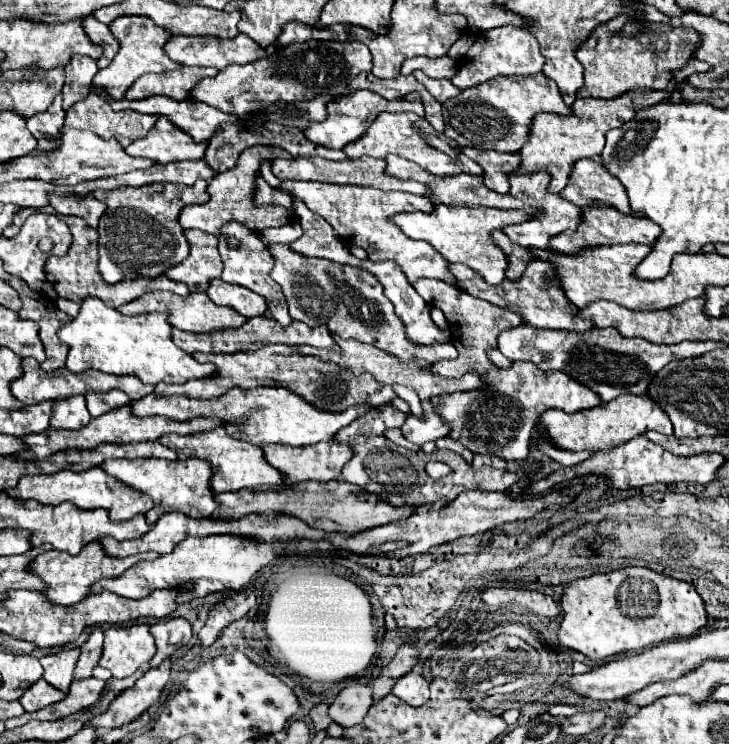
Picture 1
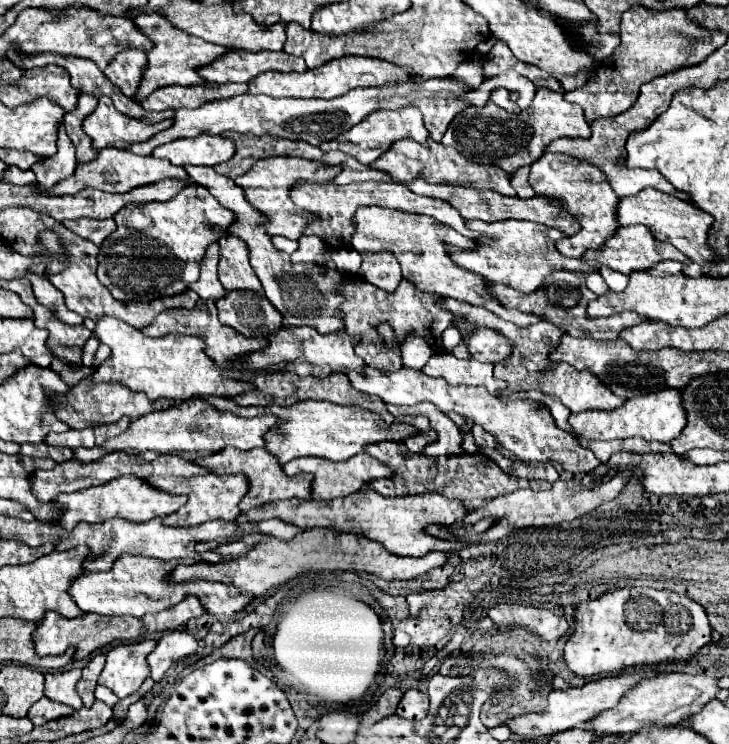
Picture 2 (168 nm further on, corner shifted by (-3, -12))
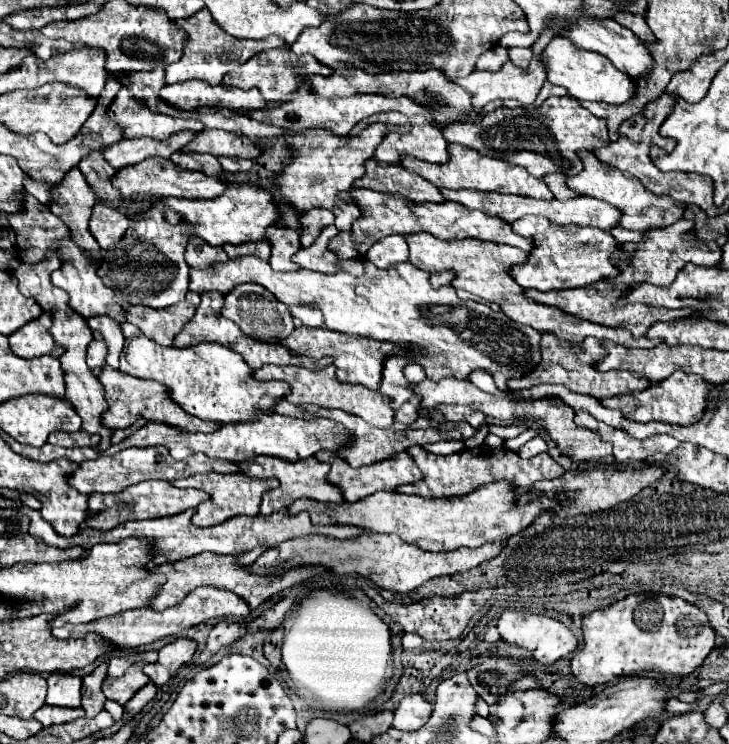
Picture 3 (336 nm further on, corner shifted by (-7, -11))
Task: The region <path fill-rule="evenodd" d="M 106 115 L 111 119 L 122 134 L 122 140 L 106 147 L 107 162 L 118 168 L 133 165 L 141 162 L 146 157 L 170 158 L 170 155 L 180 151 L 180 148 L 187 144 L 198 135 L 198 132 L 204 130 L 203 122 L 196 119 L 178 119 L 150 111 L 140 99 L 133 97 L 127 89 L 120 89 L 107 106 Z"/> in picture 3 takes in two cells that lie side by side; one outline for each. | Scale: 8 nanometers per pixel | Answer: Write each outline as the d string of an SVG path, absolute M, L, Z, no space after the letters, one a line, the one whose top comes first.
M120 89L107 106L106 115L122 134L122 139L150 138L167 139L175 132L204 130L203 122L196 119L178 119L150 111L140 99L133 97L127 89Z
M184 130L175 132L167 139L156 140L150 138L122 139L106 147L107 162L118 168L141 162L146 157L170 158L170 155L180 151L180 148L198 135L198 132Z

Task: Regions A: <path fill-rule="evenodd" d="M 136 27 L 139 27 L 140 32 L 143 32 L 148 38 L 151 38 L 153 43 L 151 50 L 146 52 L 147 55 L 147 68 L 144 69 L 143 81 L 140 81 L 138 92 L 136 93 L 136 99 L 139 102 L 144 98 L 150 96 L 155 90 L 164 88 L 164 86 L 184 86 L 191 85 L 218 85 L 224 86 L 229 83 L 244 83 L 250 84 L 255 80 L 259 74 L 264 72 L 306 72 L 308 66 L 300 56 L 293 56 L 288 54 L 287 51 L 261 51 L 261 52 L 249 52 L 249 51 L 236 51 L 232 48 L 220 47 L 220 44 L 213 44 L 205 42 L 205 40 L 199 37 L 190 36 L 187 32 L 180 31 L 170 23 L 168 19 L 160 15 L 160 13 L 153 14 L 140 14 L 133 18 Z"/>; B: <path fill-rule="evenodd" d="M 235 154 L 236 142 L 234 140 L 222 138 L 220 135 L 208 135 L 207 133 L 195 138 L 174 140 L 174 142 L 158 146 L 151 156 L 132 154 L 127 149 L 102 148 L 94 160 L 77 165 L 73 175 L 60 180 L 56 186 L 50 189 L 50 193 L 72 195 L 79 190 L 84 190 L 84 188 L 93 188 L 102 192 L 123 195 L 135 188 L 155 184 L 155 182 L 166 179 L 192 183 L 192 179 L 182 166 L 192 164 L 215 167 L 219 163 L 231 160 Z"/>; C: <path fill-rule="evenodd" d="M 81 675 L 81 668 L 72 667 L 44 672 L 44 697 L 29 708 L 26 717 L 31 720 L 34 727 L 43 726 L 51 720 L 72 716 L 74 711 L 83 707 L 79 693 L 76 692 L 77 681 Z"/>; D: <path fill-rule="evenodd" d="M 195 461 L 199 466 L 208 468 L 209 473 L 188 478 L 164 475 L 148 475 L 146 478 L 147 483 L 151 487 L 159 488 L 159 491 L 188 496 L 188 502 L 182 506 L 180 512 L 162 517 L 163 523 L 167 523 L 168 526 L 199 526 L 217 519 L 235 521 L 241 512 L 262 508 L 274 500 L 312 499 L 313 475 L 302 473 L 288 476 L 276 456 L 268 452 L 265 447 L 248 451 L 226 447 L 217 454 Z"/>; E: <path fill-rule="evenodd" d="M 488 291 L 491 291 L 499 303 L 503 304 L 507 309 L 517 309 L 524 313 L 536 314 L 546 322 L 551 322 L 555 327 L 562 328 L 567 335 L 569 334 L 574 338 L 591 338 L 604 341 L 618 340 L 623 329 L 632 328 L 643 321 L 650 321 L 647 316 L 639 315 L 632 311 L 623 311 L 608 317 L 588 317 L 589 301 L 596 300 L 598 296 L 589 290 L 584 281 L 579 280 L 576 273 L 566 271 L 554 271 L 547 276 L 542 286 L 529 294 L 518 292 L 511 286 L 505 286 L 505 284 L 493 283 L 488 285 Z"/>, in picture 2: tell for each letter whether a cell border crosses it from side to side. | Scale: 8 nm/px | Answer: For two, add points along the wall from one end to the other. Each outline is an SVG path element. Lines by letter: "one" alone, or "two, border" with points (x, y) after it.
A: two, border (232, 50), (205, 64), (197, 72), (208, 84)
B: two, border (151, 155), (166, 158), (181, 167)
C: two, border (44, 697), (66, 704), (74, 710)
D: two, border (209, 472), (218, 474), (242, 473), (245, 476), (249, 487), (238, 504), (242, 511)
E: one

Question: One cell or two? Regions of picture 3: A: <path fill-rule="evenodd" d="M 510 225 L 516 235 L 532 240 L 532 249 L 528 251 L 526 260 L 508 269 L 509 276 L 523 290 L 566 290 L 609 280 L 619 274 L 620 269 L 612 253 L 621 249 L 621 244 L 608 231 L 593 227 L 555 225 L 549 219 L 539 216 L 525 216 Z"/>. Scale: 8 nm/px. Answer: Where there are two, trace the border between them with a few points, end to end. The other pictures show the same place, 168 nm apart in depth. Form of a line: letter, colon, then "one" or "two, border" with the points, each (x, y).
A: one

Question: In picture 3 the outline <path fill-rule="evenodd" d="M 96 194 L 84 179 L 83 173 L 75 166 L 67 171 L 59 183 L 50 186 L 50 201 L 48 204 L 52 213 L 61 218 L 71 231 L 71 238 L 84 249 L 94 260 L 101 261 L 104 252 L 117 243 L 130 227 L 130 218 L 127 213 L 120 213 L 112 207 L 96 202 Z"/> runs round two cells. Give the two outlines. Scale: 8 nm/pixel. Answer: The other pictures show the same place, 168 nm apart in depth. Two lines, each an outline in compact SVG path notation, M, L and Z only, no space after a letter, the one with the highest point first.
M75 166L67 171L59 183L50 186L48 207L69 227L71 238L79 248L84 249L94 260L101 261L104 252L88 231L88 220L96 198L83 173Z
M96 202L88 220L88 231L94 236L99 248L107 252L125 235L130 227L127 213L120 213L112 207Z

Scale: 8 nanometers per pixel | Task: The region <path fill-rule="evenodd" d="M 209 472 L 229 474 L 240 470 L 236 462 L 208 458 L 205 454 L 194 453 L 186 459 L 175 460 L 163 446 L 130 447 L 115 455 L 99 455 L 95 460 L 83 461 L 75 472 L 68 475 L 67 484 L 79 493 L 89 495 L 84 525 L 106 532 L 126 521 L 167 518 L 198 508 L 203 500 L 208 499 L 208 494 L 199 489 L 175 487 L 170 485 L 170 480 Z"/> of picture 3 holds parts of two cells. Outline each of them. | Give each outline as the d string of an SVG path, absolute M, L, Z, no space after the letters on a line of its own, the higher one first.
M130 447L125 448L115 455L99 455L95 460L86 460L78 464L75 472L67 477L67 484L82 494L120 493L126 487L147 480L167 480L187 478L195 474L215 472L229 474L240 472L236 462L208 458L205 454L194 453L186 459L175 460L167 448L160 447Z
M147 480L126 487L120 493L99 493L89 495L88 516L84 525L101 532L113 529L126 521L167 518L167 516L181 514L181 512L198 508L208 494L199 489L178 488L170 485L167 480Z

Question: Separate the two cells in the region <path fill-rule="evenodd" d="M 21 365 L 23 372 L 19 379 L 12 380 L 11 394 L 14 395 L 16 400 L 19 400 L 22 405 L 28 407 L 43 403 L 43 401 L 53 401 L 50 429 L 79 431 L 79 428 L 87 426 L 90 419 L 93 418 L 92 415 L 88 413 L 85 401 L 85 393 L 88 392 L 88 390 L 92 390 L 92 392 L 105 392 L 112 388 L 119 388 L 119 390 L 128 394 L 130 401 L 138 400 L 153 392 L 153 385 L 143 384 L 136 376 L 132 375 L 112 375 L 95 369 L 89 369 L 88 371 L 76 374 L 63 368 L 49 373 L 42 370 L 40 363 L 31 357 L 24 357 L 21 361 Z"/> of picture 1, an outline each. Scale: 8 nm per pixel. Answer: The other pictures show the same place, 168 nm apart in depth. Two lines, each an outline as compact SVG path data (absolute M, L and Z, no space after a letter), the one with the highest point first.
M24 357L21 361L22 374L19 379L12 380L11 394L19 400L22 405L31 407L31 405L43 403L43 401L53 401L58 399L67 399L68 396L85 395L88 390L92 392L105 392L112 388L119 388L125 394L128 394L130 401L138 400L153 392L153 385L143 384L136 376L132 375L112 375L101 372L100 370L89 369L79 374L69 372L68 369L60 368L52 372L42 370L39 362L31 357Z
M85 395L68 396L67 399L58 399L53 403L50 429L79 431L92 418L87 410Z

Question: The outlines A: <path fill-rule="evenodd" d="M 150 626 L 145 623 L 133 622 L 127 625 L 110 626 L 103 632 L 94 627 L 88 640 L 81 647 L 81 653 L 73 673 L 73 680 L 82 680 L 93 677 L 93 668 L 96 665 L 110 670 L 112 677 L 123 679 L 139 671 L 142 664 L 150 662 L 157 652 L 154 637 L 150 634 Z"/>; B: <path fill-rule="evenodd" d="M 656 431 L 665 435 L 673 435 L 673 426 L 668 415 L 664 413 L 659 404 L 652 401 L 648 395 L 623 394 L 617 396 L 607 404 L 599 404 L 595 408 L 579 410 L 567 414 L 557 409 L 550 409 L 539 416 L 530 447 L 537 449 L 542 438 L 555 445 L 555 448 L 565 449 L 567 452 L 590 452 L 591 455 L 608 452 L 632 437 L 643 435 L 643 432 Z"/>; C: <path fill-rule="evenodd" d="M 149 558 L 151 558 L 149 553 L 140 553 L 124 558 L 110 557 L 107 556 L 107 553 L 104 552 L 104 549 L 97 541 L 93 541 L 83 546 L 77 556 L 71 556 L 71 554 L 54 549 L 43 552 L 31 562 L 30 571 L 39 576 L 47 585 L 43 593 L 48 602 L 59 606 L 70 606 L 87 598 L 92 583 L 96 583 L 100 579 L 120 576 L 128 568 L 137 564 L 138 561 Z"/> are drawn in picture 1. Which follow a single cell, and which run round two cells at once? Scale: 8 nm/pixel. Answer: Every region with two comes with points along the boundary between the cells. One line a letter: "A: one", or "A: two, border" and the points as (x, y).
A: two, border (103, 632), (104, 637), (98, 661), (99, 664)
B: one
C: one

